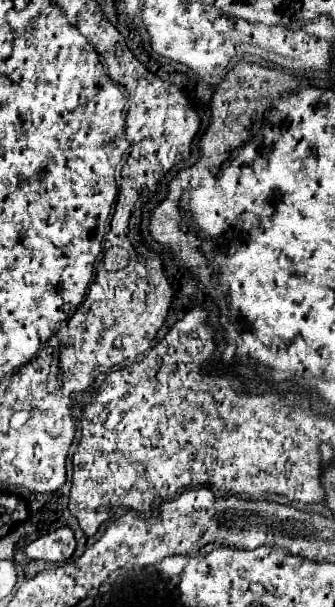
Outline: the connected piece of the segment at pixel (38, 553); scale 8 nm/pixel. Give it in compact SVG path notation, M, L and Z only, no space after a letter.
M62 526L50 534L40 536L32 544L24 548L24 554L32 560L46 560L46 562L64 562L72 556L76 548L74 532L68 526Z

